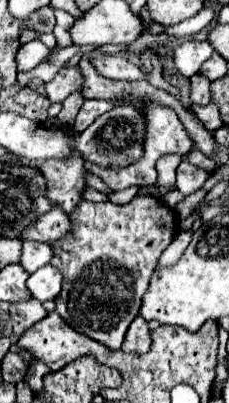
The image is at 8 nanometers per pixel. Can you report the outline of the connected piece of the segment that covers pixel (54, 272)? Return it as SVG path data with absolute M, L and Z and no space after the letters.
M46 265L46 267L38 269L26 281L26 287L30 289L32 297L38 301L56 299L60 293L60 285L62 285L62 273L58 273L58 269L54 269L54 265Z

